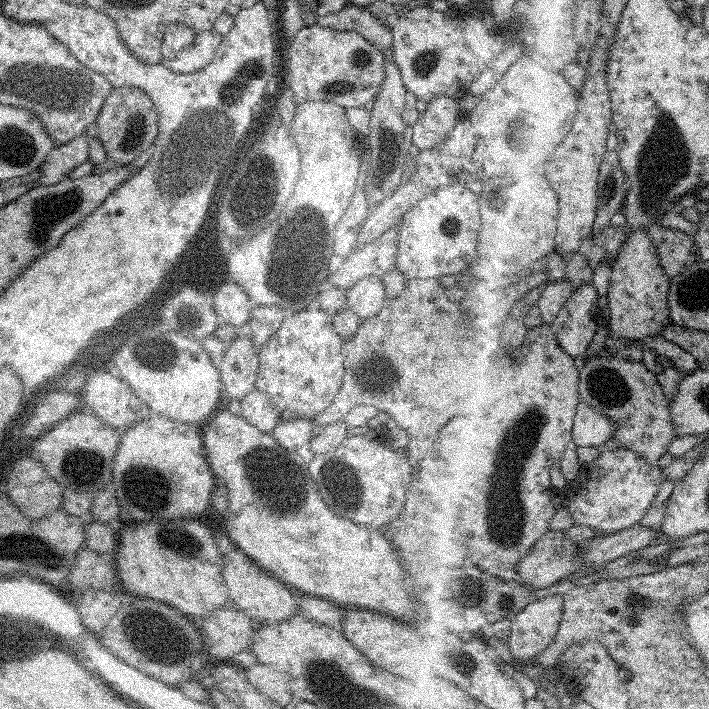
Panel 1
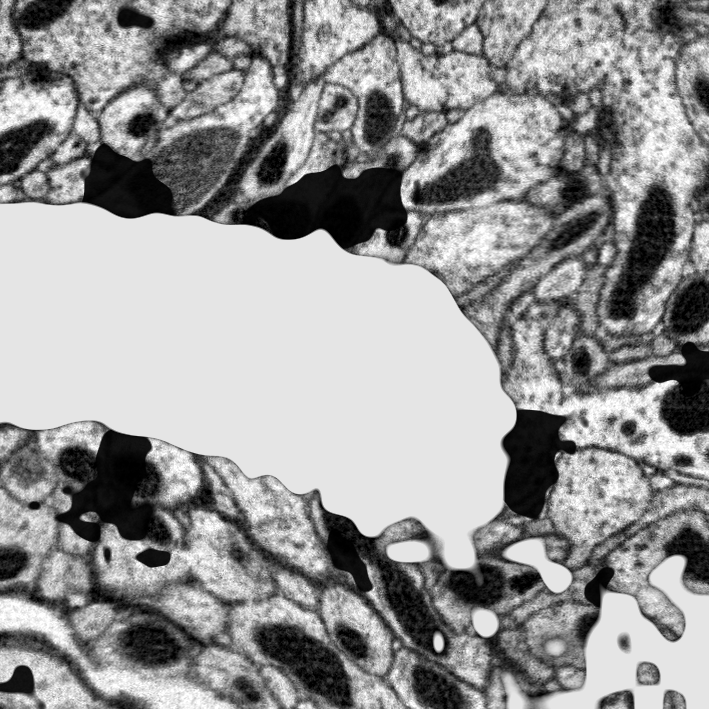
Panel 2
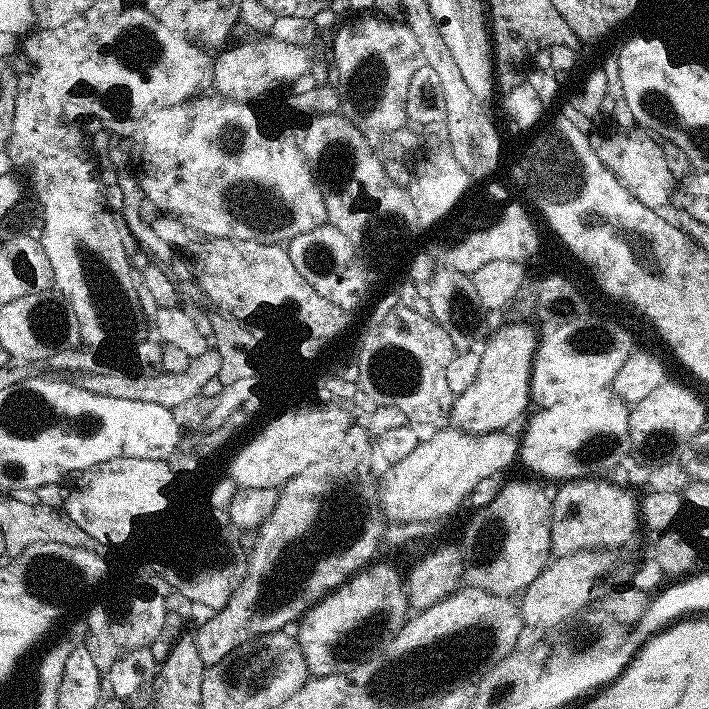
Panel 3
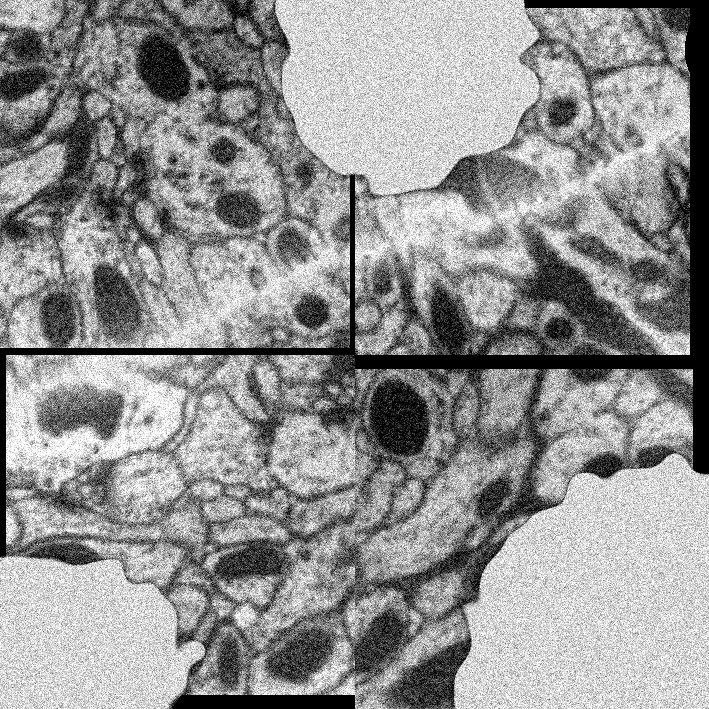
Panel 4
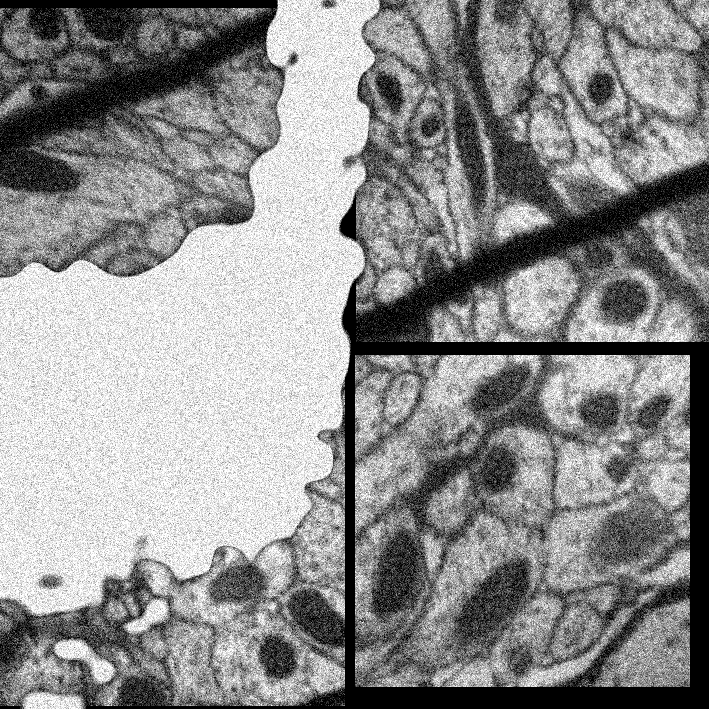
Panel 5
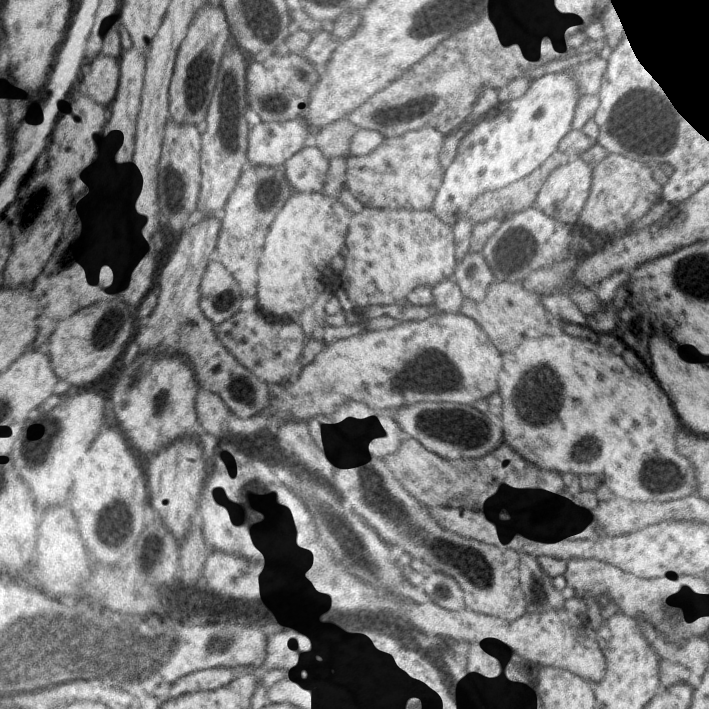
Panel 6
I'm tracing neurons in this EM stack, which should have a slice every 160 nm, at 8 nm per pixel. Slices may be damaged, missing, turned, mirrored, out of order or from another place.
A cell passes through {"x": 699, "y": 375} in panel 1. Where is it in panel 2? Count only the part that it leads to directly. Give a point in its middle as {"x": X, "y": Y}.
{"x": 680, "y": 422}

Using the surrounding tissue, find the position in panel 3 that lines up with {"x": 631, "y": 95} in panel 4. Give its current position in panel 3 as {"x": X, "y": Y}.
{"x": 650, "y": 63}

